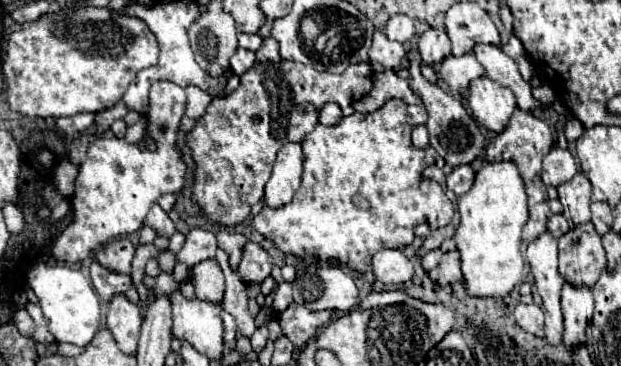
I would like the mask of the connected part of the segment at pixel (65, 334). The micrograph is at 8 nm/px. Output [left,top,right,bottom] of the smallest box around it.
[28,257,100,346]

